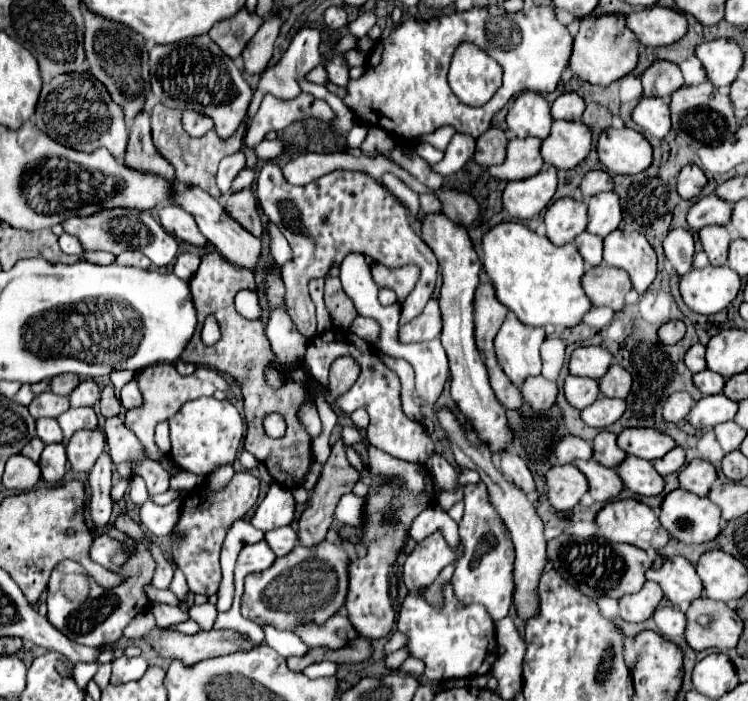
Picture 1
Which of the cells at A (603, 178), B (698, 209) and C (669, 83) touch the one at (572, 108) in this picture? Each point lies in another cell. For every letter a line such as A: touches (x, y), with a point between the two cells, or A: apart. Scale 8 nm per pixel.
A: apart
B: apart
C: apart

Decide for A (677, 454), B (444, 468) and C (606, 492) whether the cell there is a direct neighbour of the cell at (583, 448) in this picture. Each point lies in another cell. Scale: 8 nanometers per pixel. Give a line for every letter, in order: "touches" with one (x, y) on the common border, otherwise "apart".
A: apart
B: apart
C: touches (582, 459)

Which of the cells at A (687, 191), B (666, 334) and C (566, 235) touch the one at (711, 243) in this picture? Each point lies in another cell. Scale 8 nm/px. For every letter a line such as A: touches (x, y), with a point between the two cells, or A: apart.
A: apart
B: apart
C: apart

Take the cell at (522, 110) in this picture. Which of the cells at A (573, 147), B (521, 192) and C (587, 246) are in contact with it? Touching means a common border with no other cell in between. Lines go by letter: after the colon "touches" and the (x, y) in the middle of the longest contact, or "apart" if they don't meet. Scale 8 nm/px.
A: touches (549, 131)
B: apart
C: apart

